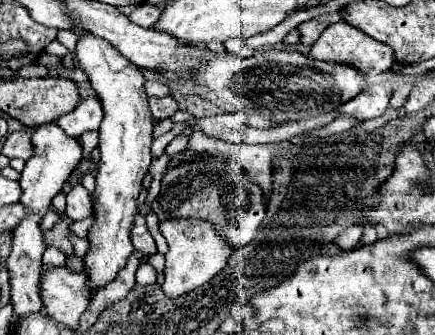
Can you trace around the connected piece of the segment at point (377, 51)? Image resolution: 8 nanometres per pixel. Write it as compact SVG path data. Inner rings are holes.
M338 21L334 25L330 25L320 37L318 41L312 45L310 49L310 57L314 59L326 59L326 61L340 61L340 63L354 63L356 67L360 67L360 71L364 73L384 73L390 71L394 65L394 53L392 47L374 41L372 37L368 37L364 31L360 31L358 27L352 27L348 21Z

